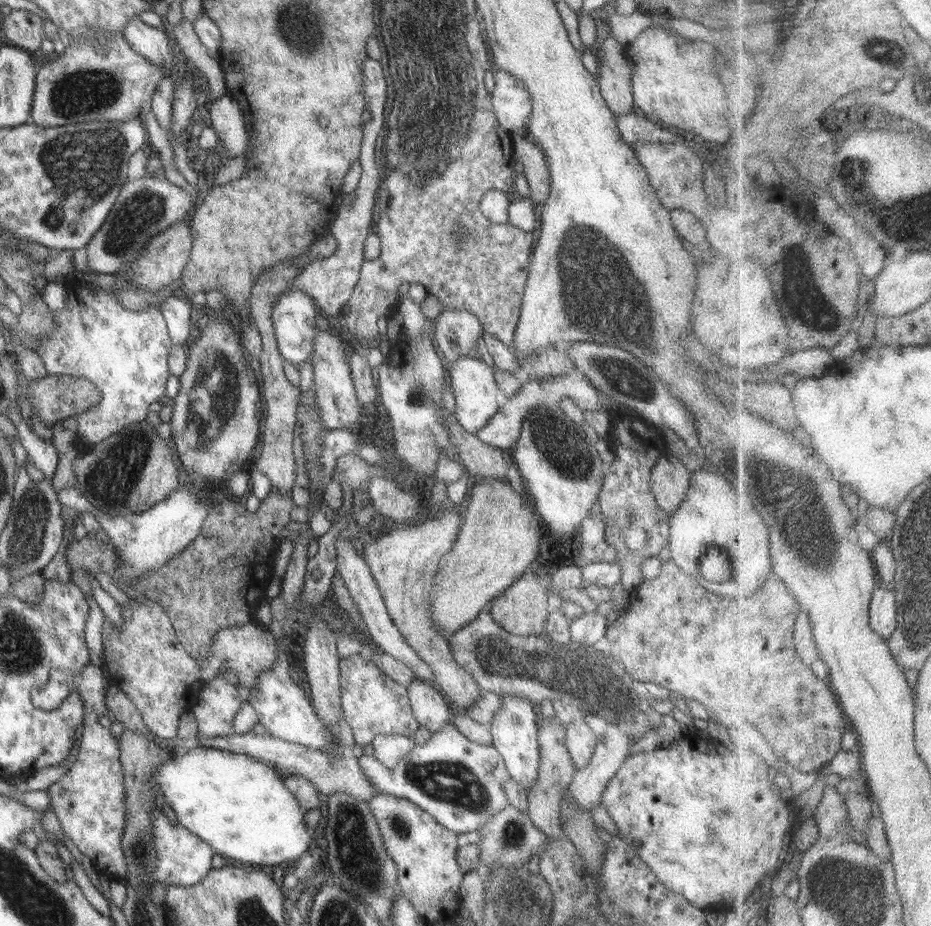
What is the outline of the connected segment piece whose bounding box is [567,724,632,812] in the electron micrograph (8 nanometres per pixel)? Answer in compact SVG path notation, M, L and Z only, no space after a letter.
M616 724L602 738L598 739L593 755L591 756L590 764L586 768L576 769L576 774L573 775L573 781L567 786L567 793L572 798L575 798L575 802L579 802L579 808L590 812L595 806L601 804L603 792L609 780L612 780L612 777L618 772L621 764L632 753L631 748L632 738L628 736L628 732L624 732Z

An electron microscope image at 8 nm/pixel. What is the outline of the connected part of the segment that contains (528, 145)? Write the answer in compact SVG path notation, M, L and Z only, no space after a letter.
M524 133L513 134L512 146L514 159L523 164L531 194L528 198L537 206L541 205L550 194L550 171L544 151Z

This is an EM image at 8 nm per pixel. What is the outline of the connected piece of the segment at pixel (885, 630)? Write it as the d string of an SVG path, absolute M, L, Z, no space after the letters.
M883 585L876 591L873 600L871 625L888 640L898 630L899 617L896 588Z

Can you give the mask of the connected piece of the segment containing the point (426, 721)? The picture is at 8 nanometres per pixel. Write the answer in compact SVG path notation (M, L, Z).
M414 680L407 686L408 698L414 717L419 726L424 726L431 733L451 723L453 707L443 693L438 692L431 683Z

